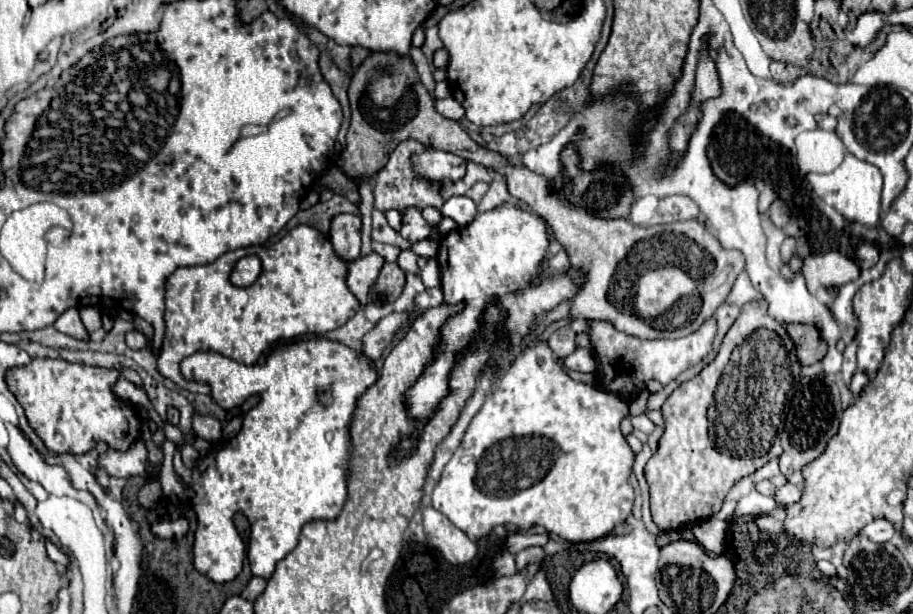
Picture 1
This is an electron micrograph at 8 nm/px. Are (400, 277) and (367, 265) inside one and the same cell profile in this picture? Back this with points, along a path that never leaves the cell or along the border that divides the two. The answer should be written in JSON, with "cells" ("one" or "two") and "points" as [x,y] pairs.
{"cells":"two","points":[[369,303],[369,289],[372,287],[372,284],[374,284],[374,282],[376,281],[376,278],[379,276],[381,267],[385,264],[385,262]]}

